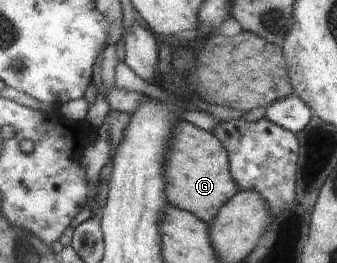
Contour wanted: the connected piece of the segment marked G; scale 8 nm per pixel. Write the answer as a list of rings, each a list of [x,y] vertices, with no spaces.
[[[183,119],[174,128],[167,162],[167,176],[171,176],[171,204],[187,208],[208,225],[214,222],[219,210],[237,194],[237,182],[230,175],[227,148],[213,133],[204,131]]]

